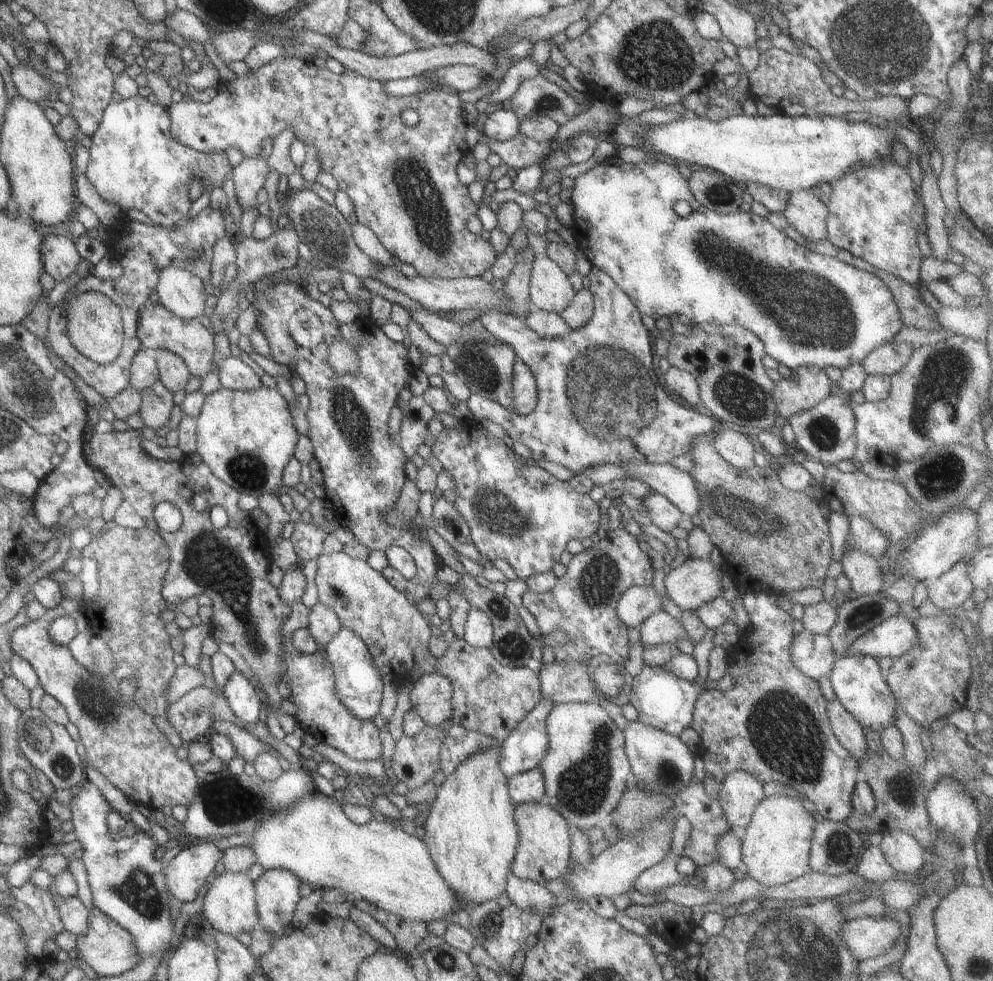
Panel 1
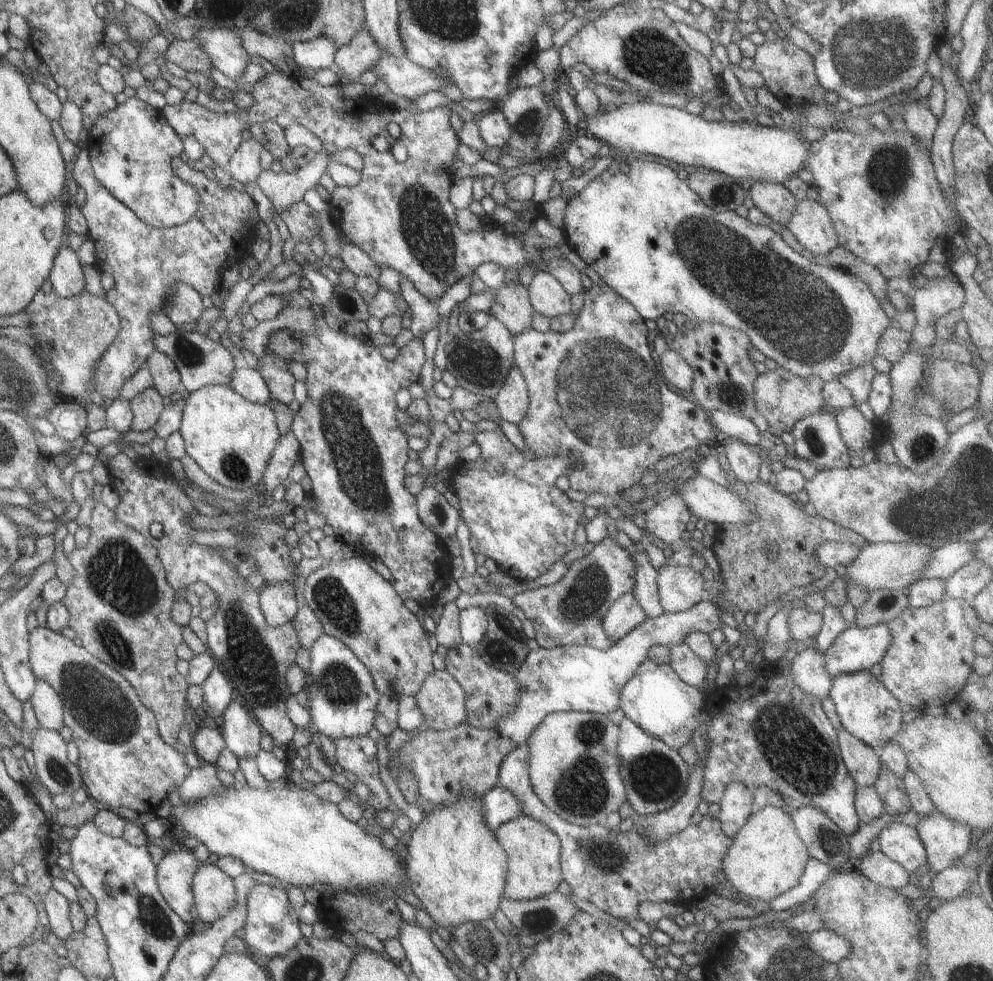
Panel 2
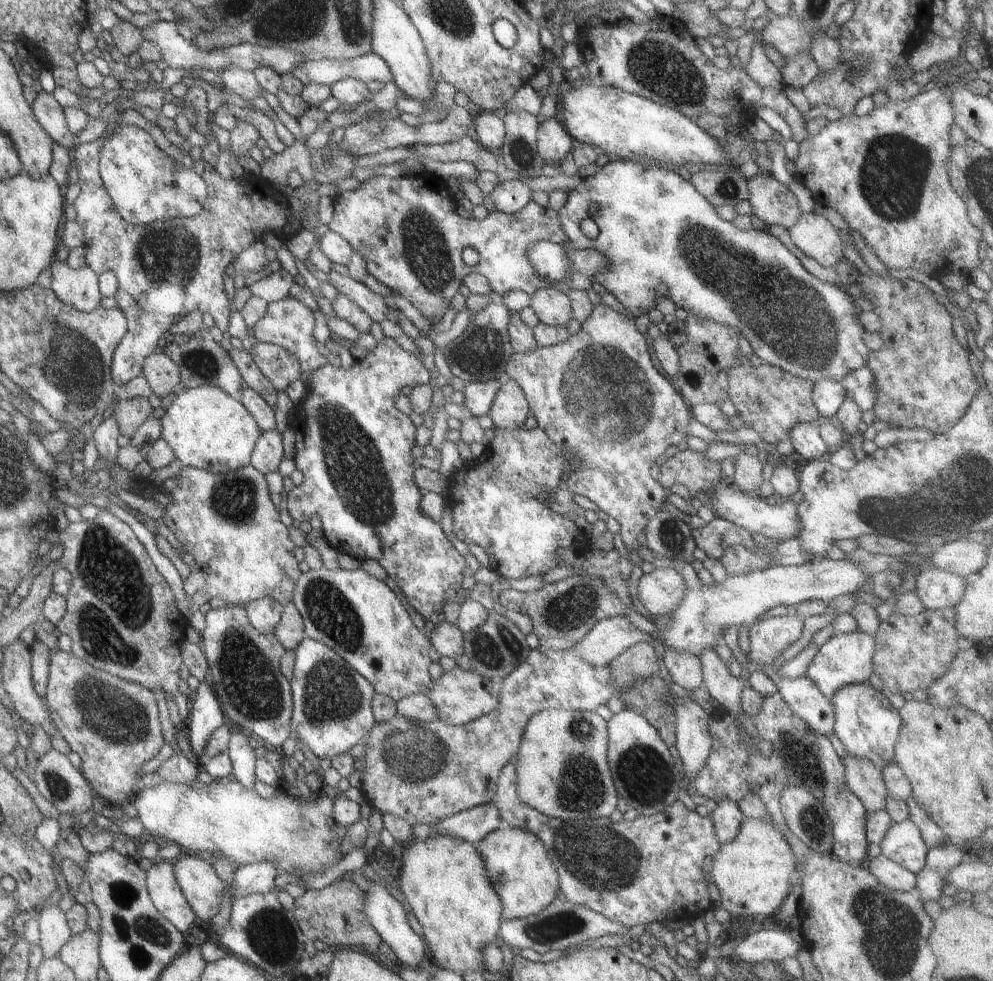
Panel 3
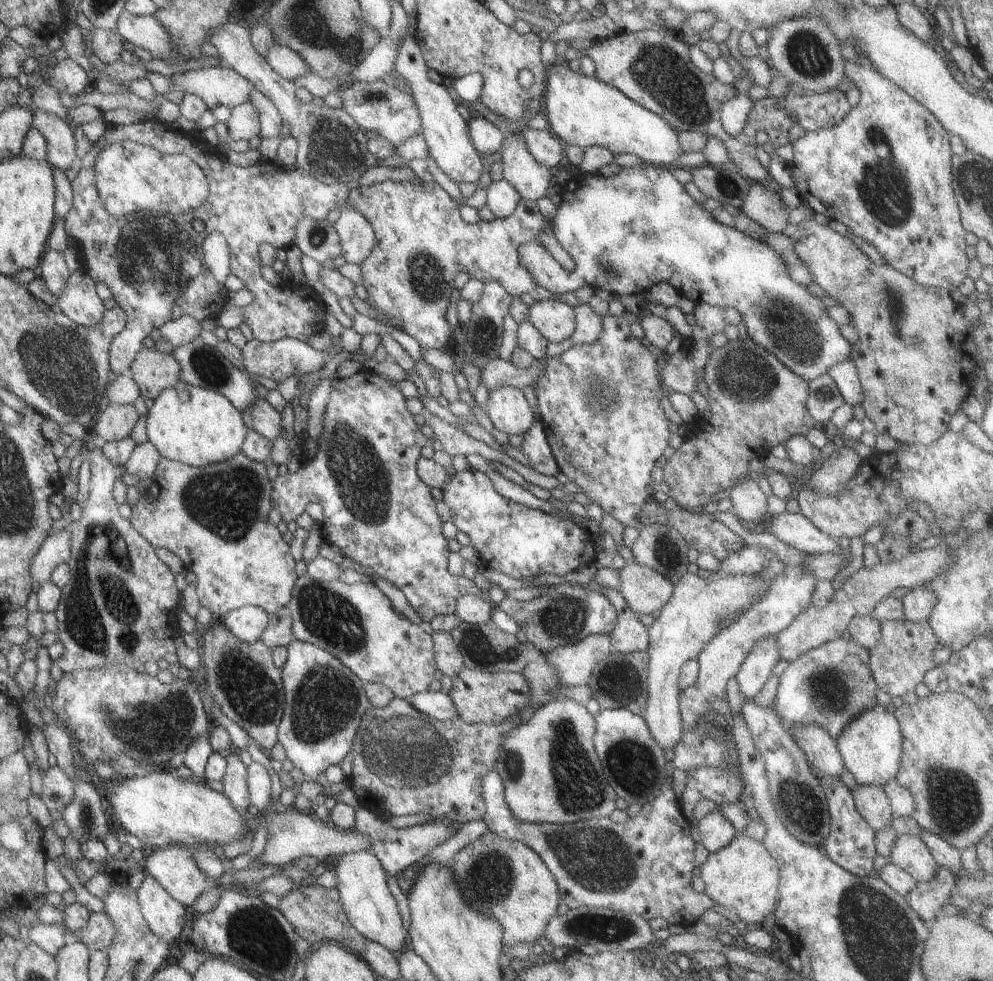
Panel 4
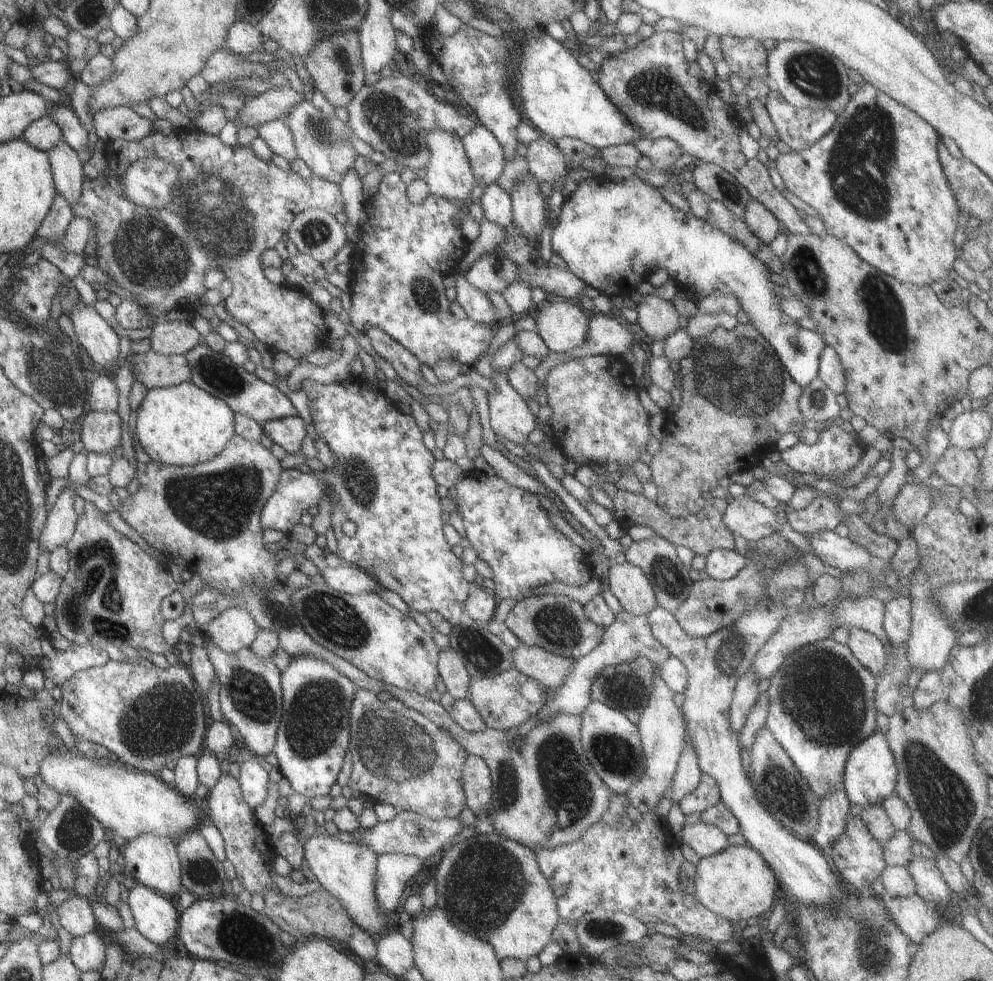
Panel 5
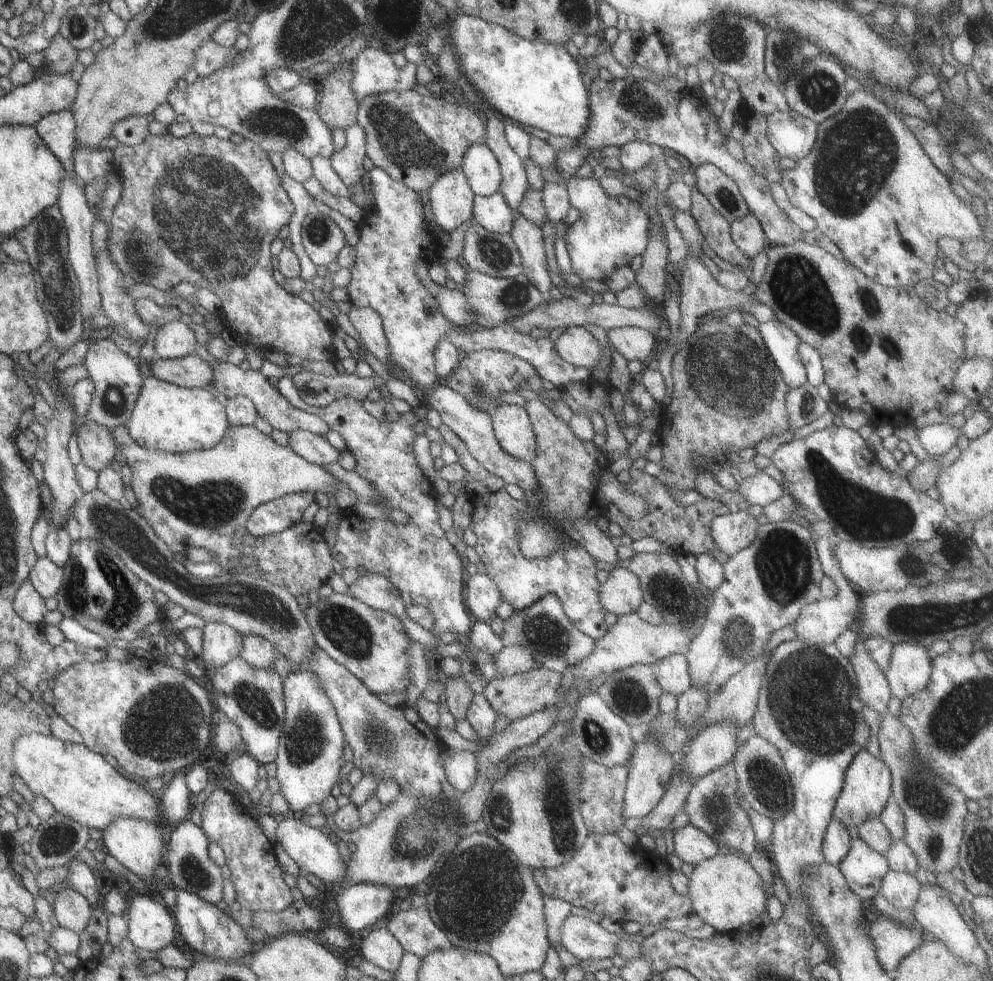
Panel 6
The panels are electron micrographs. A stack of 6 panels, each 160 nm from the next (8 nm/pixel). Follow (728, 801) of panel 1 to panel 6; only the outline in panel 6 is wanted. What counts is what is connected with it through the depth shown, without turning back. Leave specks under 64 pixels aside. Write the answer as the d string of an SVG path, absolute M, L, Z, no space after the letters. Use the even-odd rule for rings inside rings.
M689 824L675 830L672 838L673 854L681 862L690 864L693 867L718 853L718 848L713 842L713 838L709 840L707 834L701 834Z

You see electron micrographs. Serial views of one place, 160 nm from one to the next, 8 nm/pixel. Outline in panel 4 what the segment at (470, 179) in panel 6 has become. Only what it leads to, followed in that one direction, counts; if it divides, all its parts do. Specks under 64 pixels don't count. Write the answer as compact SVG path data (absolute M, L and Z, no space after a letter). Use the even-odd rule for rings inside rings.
M468 118L468 137L472 148L479 154L489 154L498 150L503 142L503 132L487 119Z

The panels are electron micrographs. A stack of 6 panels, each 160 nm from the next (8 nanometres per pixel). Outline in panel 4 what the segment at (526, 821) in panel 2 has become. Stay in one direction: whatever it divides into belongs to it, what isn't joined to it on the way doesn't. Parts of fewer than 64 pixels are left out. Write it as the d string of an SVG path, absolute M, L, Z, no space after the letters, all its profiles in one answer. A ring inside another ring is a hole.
M486 830L479 838L449 856L449 860L447 865L454 874L463 901L474 911L498 922L503 945L535 944L542 936L545 924L556 913L559 893L553 875L533 850L522 842L499 838Z

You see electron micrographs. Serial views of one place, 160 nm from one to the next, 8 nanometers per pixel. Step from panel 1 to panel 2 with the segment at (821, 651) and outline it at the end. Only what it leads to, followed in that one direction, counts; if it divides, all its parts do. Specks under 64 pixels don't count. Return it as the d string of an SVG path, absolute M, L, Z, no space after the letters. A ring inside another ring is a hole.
M812 644L798 652L788 666L792 683L818 701L828 694L831 684L831 676L824 664L824 653L816 651Z

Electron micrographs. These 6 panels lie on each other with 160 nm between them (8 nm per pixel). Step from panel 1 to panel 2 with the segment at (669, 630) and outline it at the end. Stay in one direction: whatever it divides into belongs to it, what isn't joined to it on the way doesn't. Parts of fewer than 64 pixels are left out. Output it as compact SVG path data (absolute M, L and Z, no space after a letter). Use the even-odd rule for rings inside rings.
M629 550L633 566L635 566L634 586L630 594L633 594L637 606L641 608L646 618L656 618L664 610L658 601L655 590L657 571L651 566L645 553L637 550Z

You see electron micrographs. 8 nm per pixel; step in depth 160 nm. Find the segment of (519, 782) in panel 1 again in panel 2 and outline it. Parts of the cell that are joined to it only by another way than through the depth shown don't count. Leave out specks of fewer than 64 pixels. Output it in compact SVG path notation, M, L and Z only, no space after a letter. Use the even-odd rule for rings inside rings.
M494 787L481 796L481 816L485 828L494 832L503 822L516 818L521 813L519 800L509 792Z

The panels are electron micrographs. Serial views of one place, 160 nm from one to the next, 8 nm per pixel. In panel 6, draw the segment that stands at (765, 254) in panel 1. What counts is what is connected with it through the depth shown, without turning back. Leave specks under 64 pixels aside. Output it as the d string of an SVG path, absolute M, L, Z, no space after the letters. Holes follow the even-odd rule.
M573 176L566 182L565 188L570 207L579 210L579 218L575 220L574 224L567 227L564 240L567 256L571 262L572 274L577 275L583 281L603 281L615 268L628 266L635 256L643 253L647 243L647 226L649 226L647 224L649 213L644 206L636 205L636 202L625 196L607 196L598 180L593 176L589 176L589 178ZM770 320L758 324L758 334L763 342L765 352L769 356L783 384L789 389L795 389L806 383L805 370L797 354L799 338L791 334L781 322Z

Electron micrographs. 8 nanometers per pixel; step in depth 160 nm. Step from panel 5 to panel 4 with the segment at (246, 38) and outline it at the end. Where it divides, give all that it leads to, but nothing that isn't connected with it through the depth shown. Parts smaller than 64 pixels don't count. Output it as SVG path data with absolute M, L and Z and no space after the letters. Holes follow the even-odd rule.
M273 44L267 52L264 60L276 73L288 81L293 81L297 77L311 73L308 66L285 45Z

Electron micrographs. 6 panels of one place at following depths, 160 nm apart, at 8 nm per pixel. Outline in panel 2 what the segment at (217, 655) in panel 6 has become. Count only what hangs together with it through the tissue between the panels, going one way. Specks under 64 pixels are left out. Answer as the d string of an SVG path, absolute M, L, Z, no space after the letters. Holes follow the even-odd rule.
M275 584L259 589L257 606L265 626L275 628L289 622L297 611L294 588L291 584Z

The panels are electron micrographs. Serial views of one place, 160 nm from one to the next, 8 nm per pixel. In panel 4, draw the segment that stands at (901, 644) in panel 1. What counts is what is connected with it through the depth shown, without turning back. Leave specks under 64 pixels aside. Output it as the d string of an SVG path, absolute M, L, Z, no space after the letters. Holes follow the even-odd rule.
M839 637L809 649L789 662L778 676L775 710L779 711L779 722L787 730L793 725L811 723L823 727L836 740L852 718L876 703L875 689L868 667L868 650Z

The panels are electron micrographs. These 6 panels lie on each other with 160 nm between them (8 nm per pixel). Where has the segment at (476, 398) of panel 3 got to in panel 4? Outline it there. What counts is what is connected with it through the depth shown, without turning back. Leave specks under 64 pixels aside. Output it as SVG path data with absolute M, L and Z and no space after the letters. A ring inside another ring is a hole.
M547 357L534 360L525 369L515 368L508 361L501 358L493 358L485 369L479 373L479 382L487 388L501 388L501 386L513 386L523 389L526 386L533 386L533 382L543 374L543 366L547 362Z

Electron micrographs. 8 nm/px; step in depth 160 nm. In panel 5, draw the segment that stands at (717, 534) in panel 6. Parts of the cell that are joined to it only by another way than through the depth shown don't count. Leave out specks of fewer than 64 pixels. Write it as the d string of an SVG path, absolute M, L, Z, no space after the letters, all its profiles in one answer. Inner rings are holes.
M741 496L733 498L726 504L725 511L721 516L724 528L727 528L731 535L740 536L751 544L759 538L772 534L777 525L777 511L761 506L759 502Z

